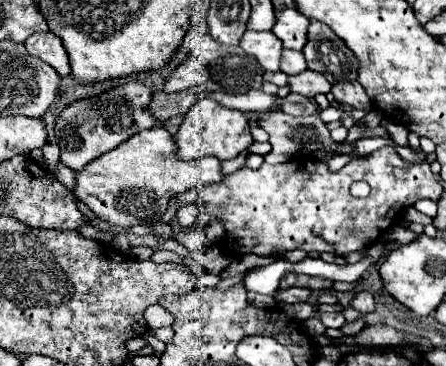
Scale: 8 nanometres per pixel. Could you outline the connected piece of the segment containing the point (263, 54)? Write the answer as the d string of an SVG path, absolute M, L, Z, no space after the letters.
M247 30L239 44L247 54L255 56L263 70L279 72L279 60L281 60L281 40L273 32L251 32Z

